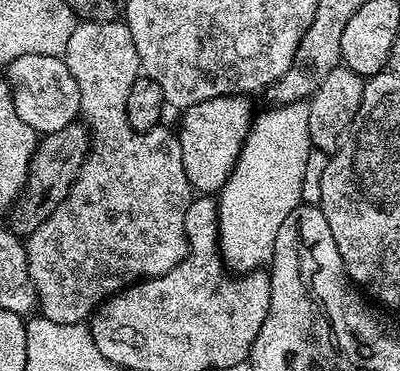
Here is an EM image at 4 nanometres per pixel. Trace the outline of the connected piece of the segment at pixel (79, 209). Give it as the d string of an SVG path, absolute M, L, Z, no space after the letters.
M116 19L109 23L89 23L88 21L79 21L75 26L73 35L69 35L69 43L65 60L77 87L81 91L81 107L79 108L82 120L85 122L91 135L91 149L87 152L85 163L65 199L33 231L25 241L27 246L27 266L29 267L29 279L33 279L33 287L37 298L38 312L53 323L65 323L66 325L77 325L86 322L91 314L103 304L109 297L114 297L117 293L122 293L129 285L136 281L142 281L148 277L160 277L165 275L177 263L183 260L187 254L187 236L185 235L185 211L193 199L193 190L189 179L185 175L185 163L181 163L181 143L174 132L171 133L164 127L156 127L147 133L139 133L133 127L129 127L129 119L125 111L125 103L129 99L129 87L140 77L139 56L137 47L133 47L133 35L129 35L129 27L122 20Z

